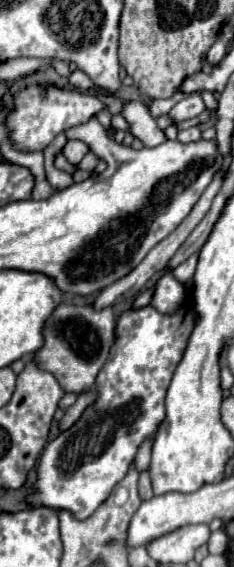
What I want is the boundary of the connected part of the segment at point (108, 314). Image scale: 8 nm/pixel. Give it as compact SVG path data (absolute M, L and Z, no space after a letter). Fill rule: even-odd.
M58 303L54 313L42 327L44 345L34 353L36 365L56 377L60 387L68 393L82 393L94 387L96 373L102 369L108 351L114 343L114 327L116 317L112 307L94 309L94 305L74 305L74 303Z

